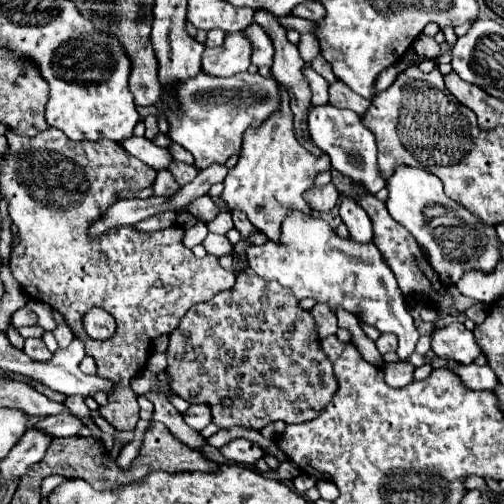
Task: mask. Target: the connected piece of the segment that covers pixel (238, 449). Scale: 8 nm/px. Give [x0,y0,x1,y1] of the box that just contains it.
[220,439,264,465]

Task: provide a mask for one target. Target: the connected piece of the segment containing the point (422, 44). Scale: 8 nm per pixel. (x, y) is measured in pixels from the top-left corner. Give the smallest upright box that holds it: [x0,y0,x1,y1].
[412,35,440,57]

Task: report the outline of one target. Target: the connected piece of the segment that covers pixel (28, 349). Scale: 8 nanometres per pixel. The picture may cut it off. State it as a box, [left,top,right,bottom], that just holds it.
[24,339,52,363]

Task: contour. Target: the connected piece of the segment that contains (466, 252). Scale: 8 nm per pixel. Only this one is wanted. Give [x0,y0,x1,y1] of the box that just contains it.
[386,165,500,285]

